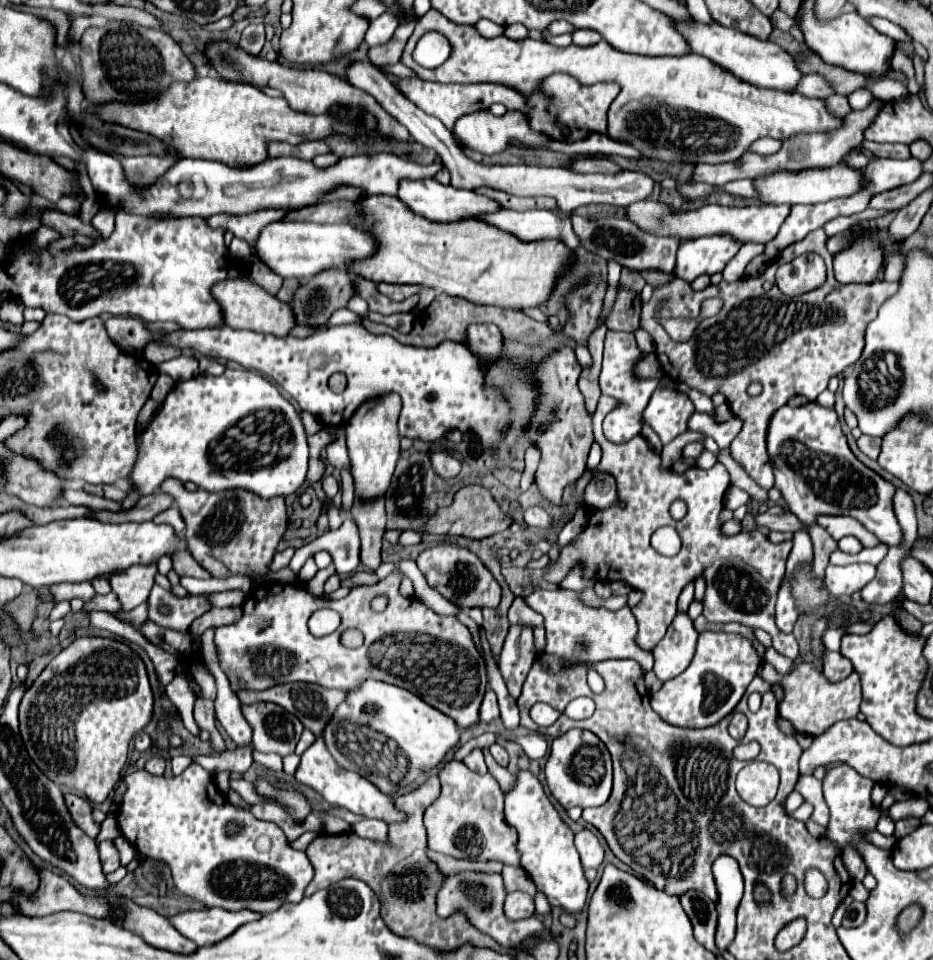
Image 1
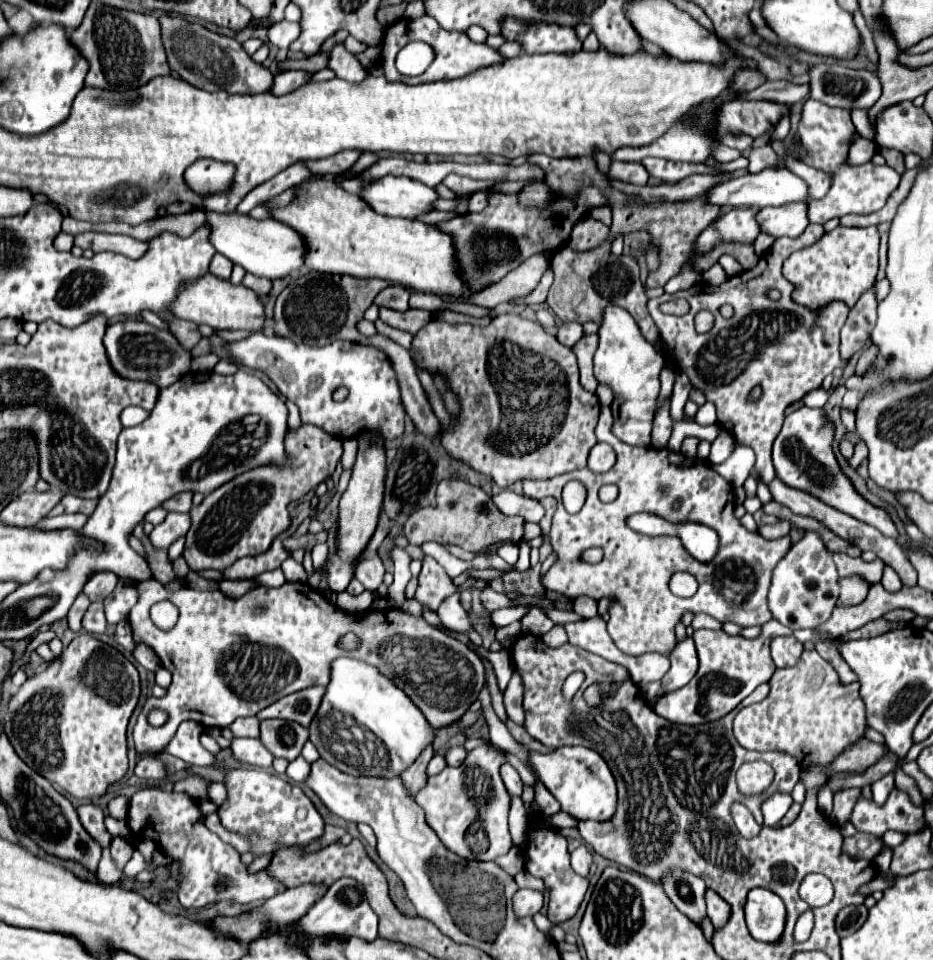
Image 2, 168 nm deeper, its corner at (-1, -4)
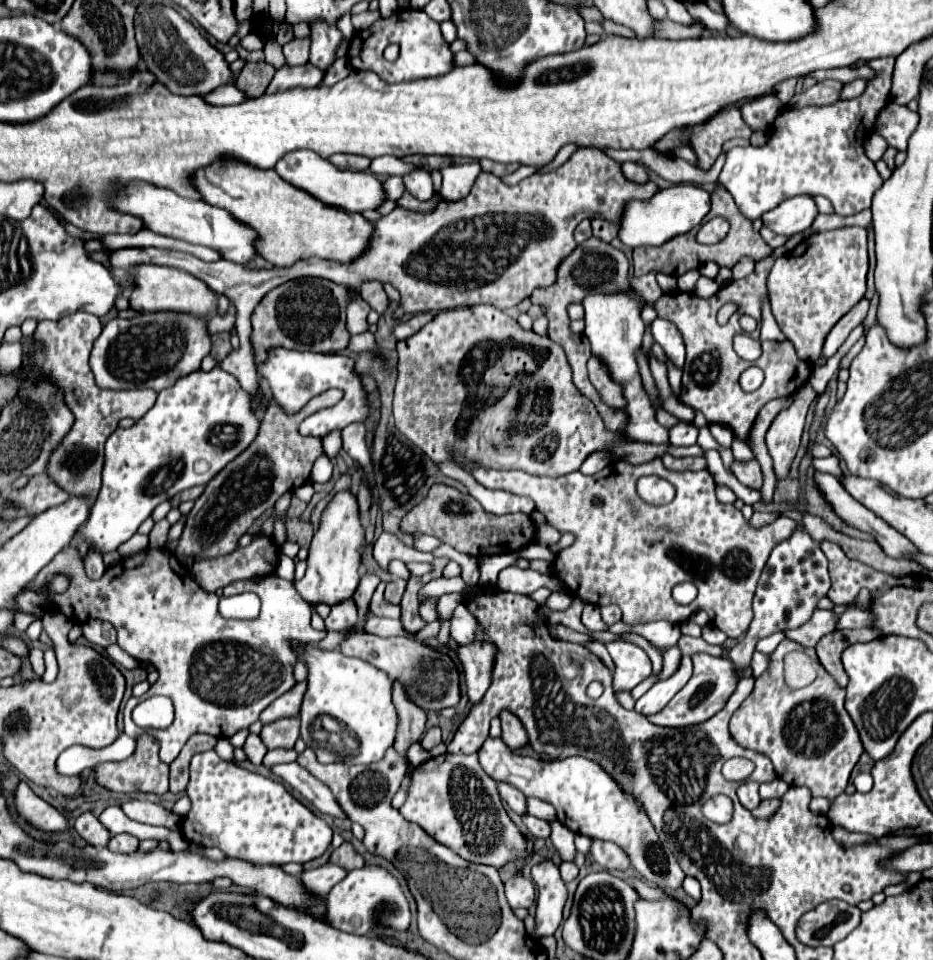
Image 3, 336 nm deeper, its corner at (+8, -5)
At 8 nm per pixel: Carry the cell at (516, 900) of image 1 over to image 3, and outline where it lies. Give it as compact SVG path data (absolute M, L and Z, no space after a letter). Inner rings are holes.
M517 875L511 877L509 881L505 881L505 895L509 905L515 907L525 907L529 909L535 903L535 887L533 881L527 879L525 875Z

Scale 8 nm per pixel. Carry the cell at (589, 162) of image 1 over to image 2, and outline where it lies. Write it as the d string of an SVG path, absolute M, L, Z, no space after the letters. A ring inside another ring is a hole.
M612 162L608 176L618 182L628 182L634 186L646 186L648 172L640 162Z

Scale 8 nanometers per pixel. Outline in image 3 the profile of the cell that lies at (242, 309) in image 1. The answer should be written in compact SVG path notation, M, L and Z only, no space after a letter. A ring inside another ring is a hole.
M135 265L131 269L135 279L135 287L129 297L129 307L137 313L151 313L151 311L183 311L193 313L199 317L207 317L217 311L217 299L213 291L199 279L193 279L187 271L175 267L161 267L161 265Z

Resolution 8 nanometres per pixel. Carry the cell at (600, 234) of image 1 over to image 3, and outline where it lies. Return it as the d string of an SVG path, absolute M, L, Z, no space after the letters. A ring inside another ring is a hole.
M583 219L579 225L577 225L577 229L575 229L575 241L577 243L583 243L583 241L587 241L591 237L591 221L589 219Z

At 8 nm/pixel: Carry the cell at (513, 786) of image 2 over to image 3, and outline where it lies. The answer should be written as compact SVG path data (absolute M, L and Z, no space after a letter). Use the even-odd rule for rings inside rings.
M499 783L497 785L501 799L517 813L517 815L527 815L527 797L521 791L515 791L509 783Z

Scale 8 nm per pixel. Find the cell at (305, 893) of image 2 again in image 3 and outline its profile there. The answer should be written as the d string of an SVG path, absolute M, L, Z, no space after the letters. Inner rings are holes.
M327 863L327 865L319 867L319 869L305 871L301 875L301 879L303 879L303 885L311 893L315 893L315 895L327 895L331 891L331 887L337 885L345 875L347 875L347 869L343 869L341 865Z

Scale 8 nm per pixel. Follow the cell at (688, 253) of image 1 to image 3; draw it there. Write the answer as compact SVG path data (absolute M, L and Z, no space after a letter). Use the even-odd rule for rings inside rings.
M873 59L867 65L877 75L875 75L875 79L867 81L863 95L849 99L849 101L823 105L823 107L817 107L817 105L799 107L799 109L787 107L777 115L779 119L769 129L769 139L765 145L761 145L761 147L733 147L731 149L731 153L725 157L725 165L723 165L723 171L719 175L719 181L735 197L739 211L747 219L755 221L757 217L761 217L769 209L777 207L787 197L795 197L795 195L823 195L833 203L837 215L855 215L855 213L871 207L871 199L873 199L875 191L883 185L883 179L877 173L875 163L865 155L863 143L865 143L865 137L875 129L877 117L889 101L895 59Z

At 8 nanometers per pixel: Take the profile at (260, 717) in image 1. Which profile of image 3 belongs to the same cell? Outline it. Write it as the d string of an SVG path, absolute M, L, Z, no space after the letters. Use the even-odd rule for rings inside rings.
M283 717L263 727L261 739L267 745L267 749L291 749L295 741L299 739L299 719L297 717Z

